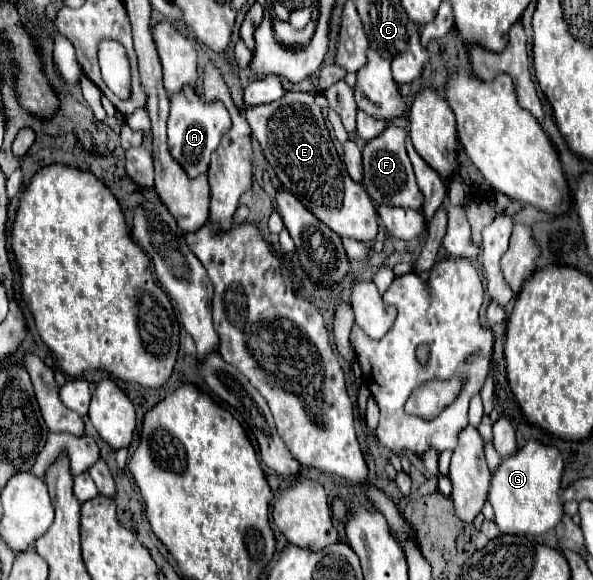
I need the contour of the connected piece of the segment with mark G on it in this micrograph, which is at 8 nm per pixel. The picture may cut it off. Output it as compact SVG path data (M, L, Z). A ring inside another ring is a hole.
M532 438L524 448L512 456L502 458L500 466L492 474L488 502L494 508L494 522L504 534L528 534L542 536L560 522L562 504L558 498L560 478L564 470L562 454L556 446L546 446Z

